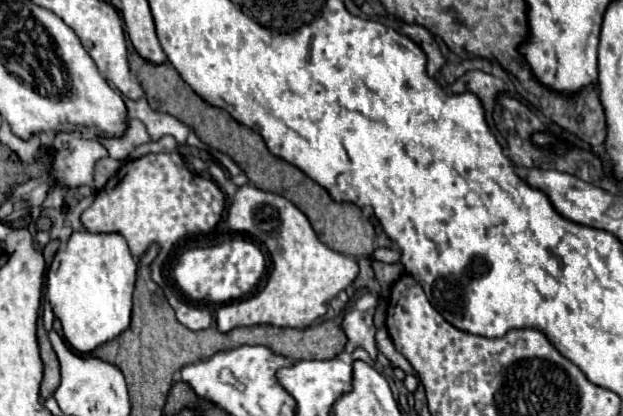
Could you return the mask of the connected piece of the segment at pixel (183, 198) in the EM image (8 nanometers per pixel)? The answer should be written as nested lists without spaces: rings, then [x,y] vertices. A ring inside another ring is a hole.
[[[147,154],[139,160],[125,162],[119,168],[119,172],[95,194],[95,202],[81,214],[81,224],[85,226],[85,230],[95,234],[111,234],[111,232],[121,234],[127,240],[129,250],[135,258],[141,258],[149,248],[149,244],[153,242],[159,244],[161,248],[159,266],[161,266],[161,262],[167,258],[171,248],[181,238],[197,232],[211,232],[221,220],[223,208],[225,208],[225,196],[217,188],[217,184],[191,172],[179,154]]]

